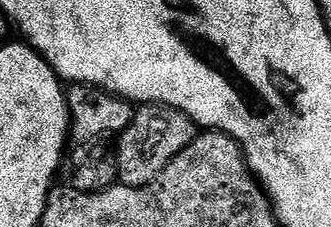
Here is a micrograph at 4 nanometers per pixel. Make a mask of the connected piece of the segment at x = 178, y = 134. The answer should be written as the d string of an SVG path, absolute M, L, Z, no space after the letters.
M141 105L131 123L116 138L117 176L122 185L146 185L155 180L199 136L199 126L183 111L159 105Z

